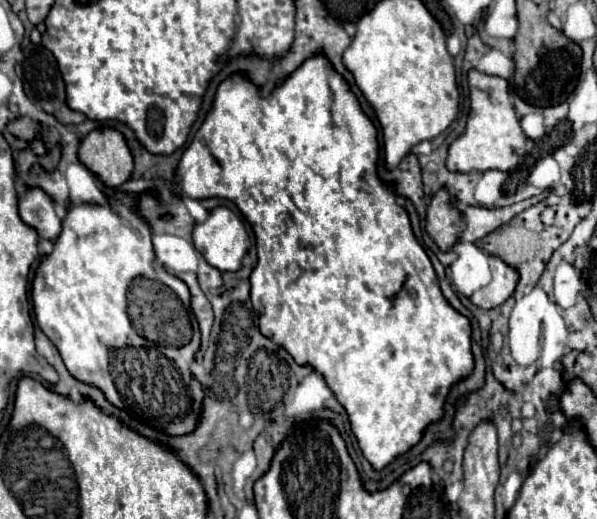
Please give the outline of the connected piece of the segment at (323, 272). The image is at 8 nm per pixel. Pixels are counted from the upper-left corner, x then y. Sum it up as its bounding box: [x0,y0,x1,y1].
[177,55,473,471]

